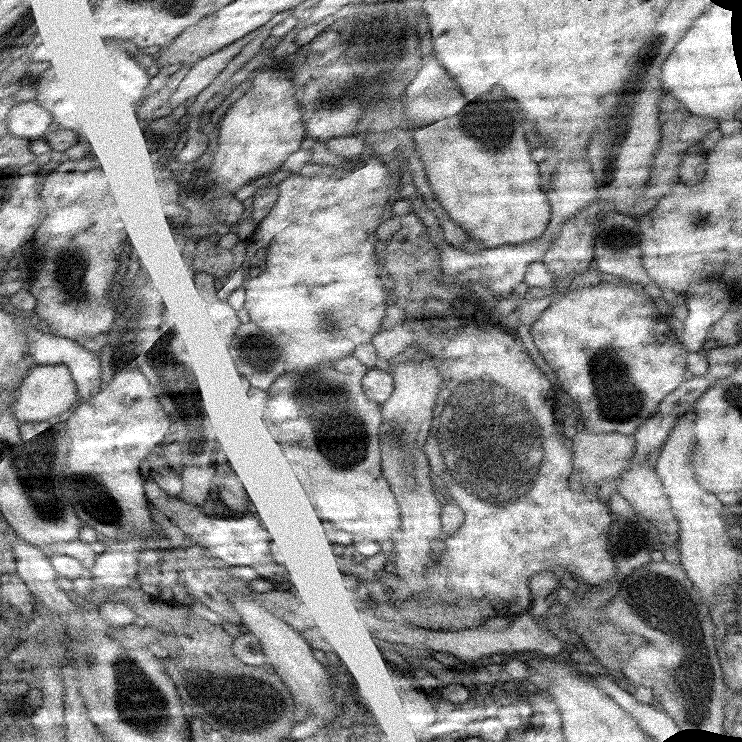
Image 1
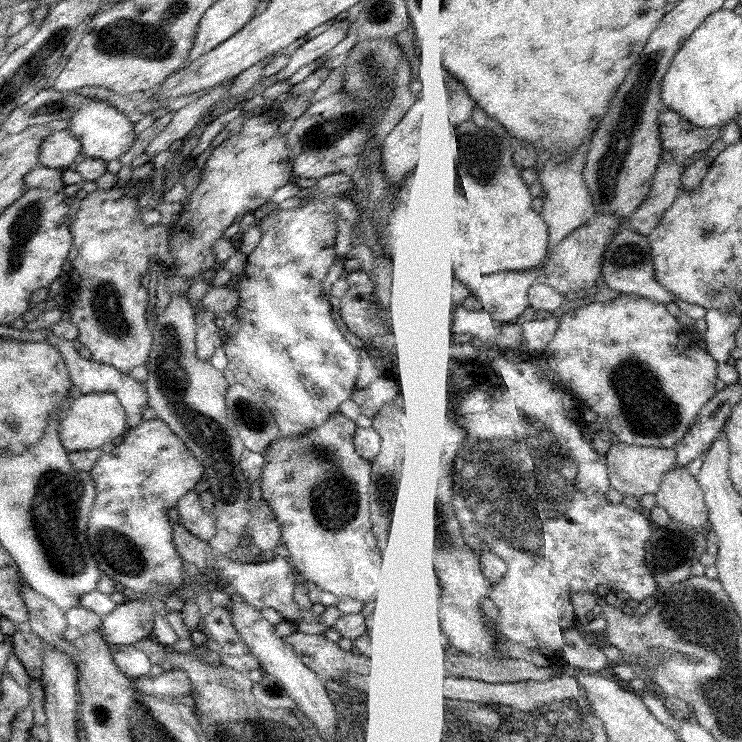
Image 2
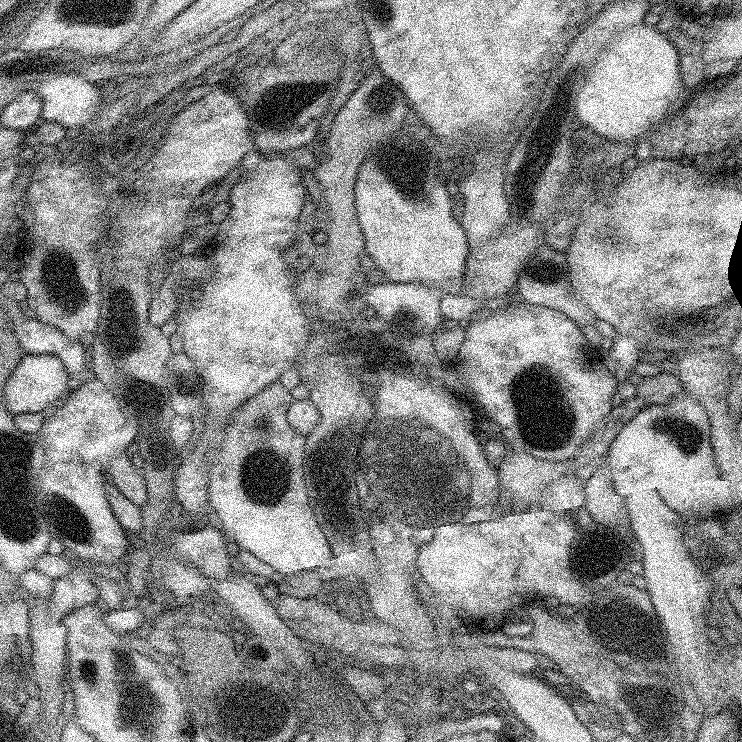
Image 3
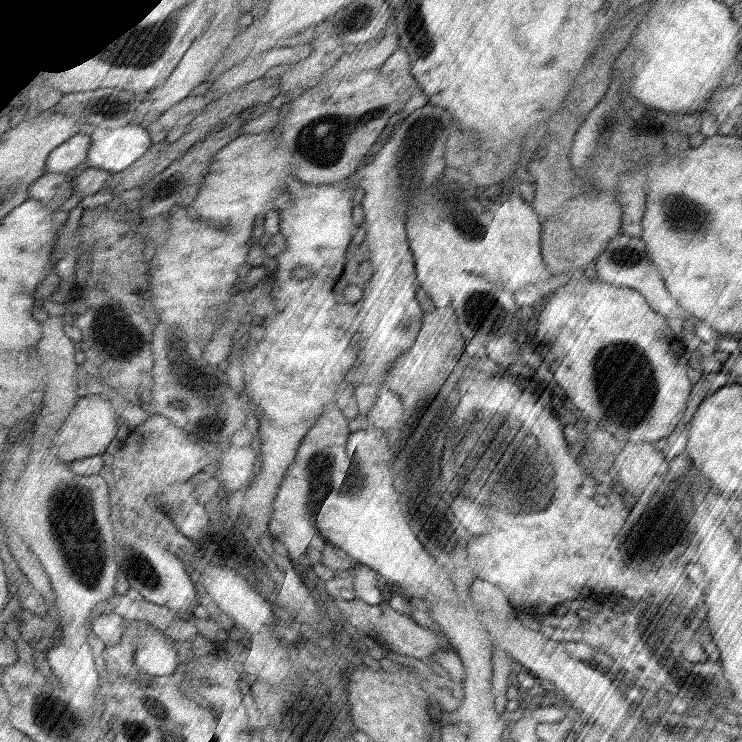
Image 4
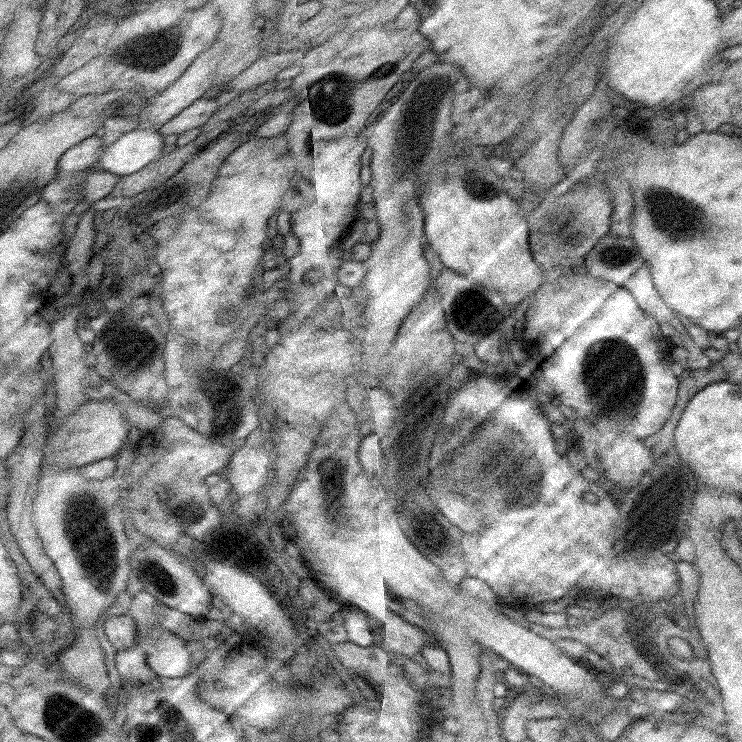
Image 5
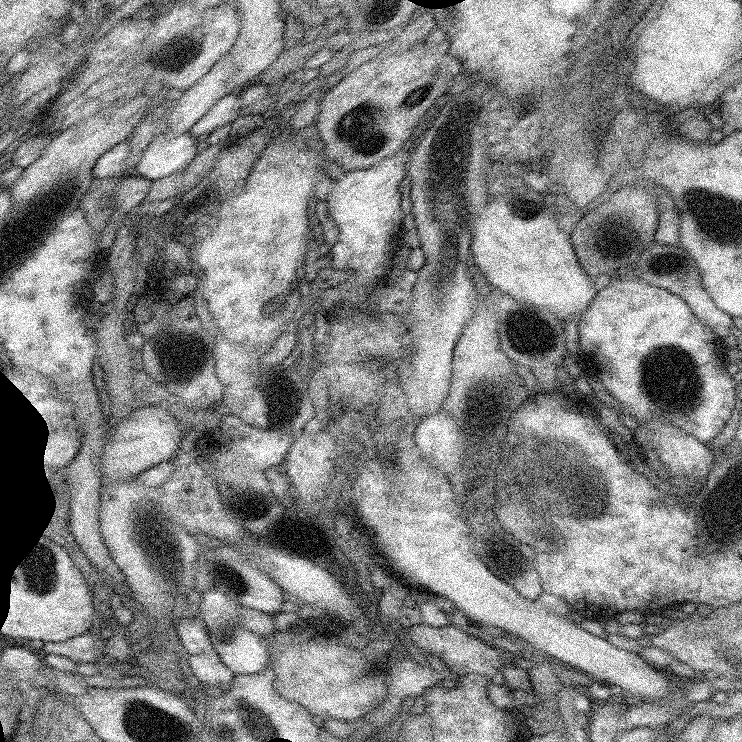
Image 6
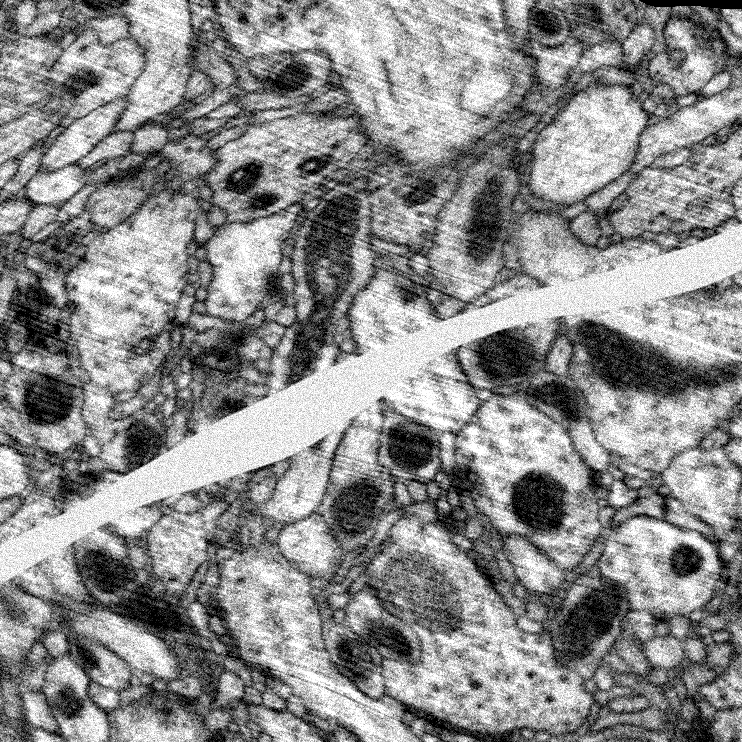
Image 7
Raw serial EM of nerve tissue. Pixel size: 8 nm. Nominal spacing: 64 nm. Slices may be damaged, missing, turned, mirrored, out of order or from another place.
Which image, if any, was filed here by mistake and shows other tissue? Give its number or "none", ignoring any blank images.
none

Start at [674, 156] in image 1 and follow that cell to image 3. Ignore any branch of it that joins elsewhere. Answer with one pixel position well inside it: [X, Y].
[595, 154]

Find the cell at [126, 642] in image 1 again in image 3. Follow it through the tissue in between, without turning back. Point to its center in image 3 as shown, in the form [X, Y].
[162, 637]

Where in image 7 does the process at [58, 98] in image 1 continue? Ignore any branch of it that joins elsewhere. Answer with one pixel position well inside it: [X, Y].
[53, 188]

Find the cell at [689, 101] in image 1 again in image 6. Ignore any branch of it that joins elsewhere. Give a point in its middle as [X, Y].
[701, 32]

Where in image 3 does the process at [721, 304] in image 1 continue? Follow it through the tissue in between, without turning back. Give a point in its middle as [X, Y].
[627, 351]

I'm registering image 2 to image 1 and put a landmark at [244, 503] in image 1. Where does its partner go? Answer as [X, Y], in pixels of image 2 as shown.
[277, 547]

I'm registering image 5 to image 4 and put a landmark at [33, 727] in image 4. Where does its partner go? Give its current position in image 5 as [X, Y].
[46, 729]

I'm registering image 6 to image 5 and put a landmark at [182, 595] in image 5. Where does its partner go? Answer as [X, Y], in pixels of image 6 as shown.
[251, 592]

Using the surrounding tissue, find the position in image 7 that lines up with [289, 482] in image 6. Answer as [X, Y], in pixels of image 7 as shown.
[149, 559]

